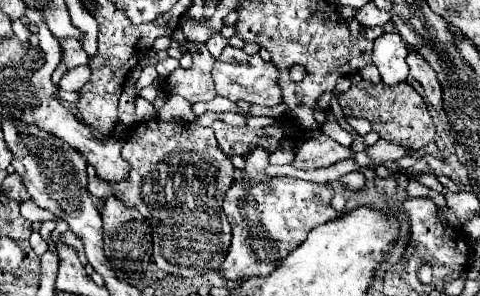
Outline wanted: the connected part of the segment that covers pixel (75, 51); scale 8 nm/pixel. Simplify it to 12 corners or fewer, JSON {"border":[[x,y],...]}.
{"border":[[76,39],[60,41],[62,63],[52,75],[58,85],[67,69],[88,65]]}

